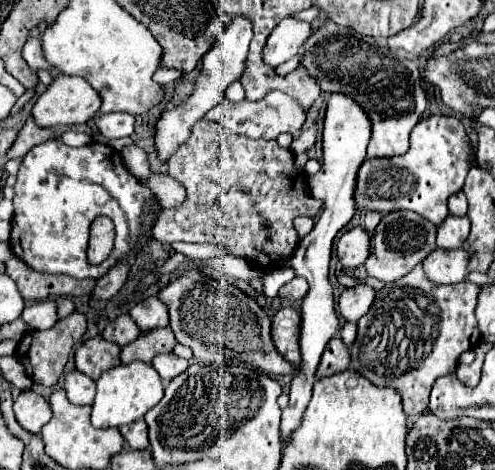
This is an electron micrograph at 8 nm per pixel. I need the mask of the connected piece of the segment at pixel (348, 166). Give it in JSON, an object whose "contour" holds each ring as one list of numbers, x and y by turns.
{"contour":[[333,93,327,103,327,115,325,115,325,129,323,129,323,163,321,171,317,175,308,175,307,182,311,195,321,199,325,203,325,209,315,223,313,231,305,235,293,257,291,267,295,269,295,275,303,275,309,283,309,291,301,301,299,315,301,315,301,335,299,335,299,347,301,347,301,367,299,373,291,379,289,387,289,407,283,411,281,419,281,433,287,437,297,425,299,419,307,407,307,401,311,399,311,389,315,383,315,369,319,365,319,359,323,355,323,349,327,341,339,331,341,321,335,313,335,301,333,301,333,287,329,283,329,257,335,235,345,227,353,215,357,213,355,207,355,183,359,167,363,165,363,159,367,155,367,143,371,139,371,119,365,113,365,109,343,93]]}

